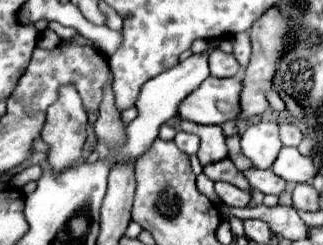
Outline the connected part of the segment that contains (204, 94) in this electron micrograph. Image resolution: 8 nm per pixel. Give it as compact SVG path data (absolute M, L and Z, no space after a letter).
M213 78L201 82L201 86L191 92L179 104L179 118L195 124L223 124L239 114L239 92L241 82L233 78Z

